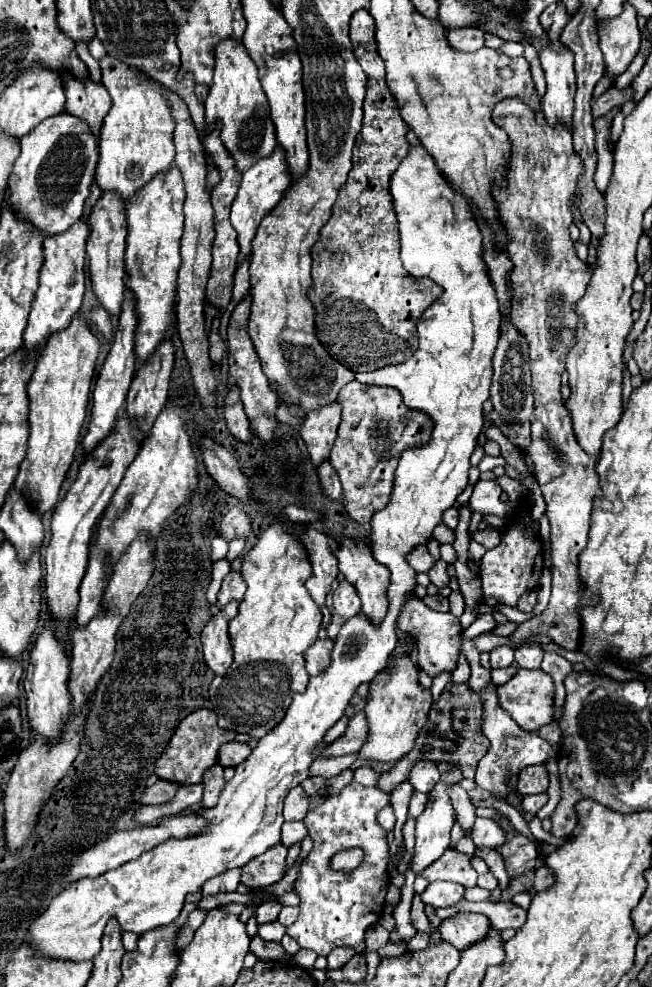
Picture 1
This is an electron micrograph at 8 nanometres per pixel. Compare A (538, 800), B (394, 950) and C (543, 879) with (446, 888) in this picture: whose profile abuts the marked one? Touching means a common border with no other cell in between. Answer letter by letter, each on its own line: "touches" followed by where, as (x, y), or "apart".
A: apart
B: apart
C: apart

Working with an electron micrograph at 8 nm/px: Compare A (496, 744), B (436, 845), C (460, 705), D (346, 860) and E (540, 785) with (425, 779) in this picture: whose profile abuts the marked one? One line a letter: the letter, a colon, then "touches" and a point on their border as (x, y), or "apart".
A: apart
B: touches (436, 783)
C: touches (417, 762)
D: apart
E: apart

